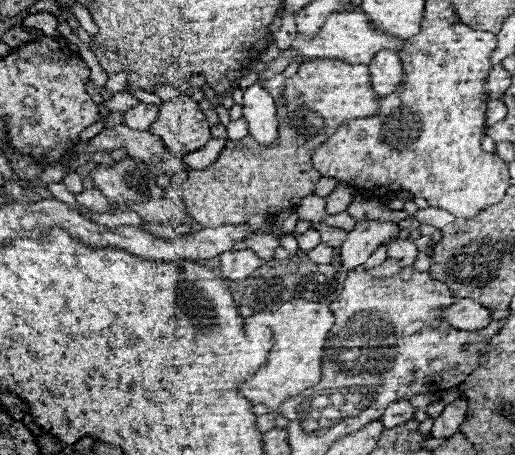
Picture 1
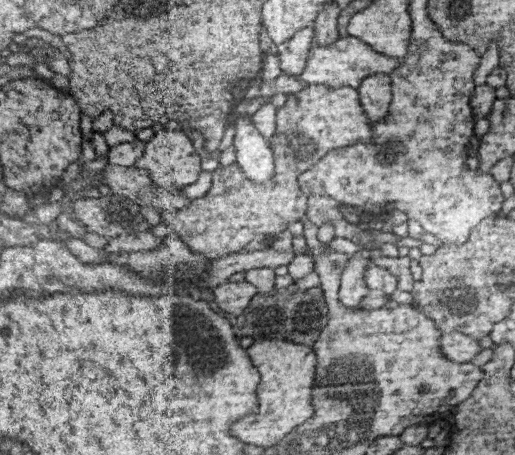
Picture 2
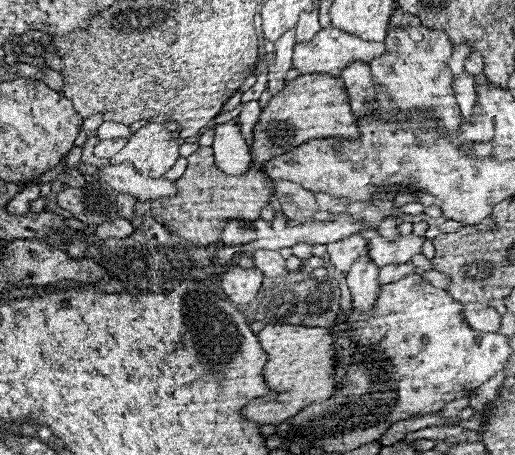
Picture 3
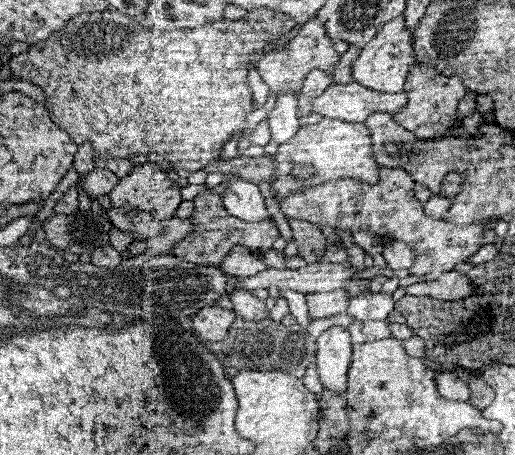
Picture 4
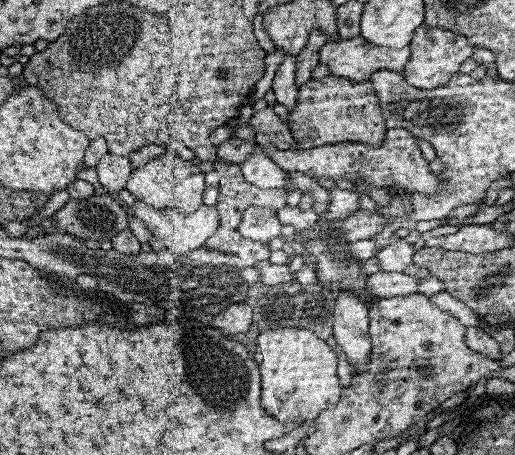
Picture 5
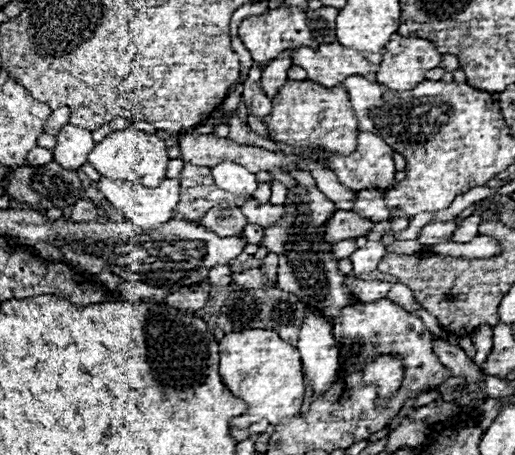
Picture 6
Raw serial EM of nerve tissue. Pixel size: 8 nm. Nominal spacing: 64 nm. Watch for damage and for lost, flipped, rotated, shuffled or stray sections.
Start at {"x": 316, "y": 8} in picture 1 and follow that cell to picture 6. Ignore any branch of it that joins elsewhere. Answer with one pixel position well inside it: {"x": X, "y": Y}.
{"x": 260, "y": 104}

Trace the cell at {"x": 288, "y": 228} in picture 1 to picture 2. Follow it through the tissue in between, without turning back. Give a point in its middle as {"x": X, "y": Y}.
{"x": 284, "y": 243}

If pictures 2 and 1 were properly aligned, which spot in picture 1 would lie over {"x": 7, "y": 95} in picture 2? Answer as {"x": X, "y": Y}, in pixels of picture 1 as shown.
{"x": 21, "y": 56}

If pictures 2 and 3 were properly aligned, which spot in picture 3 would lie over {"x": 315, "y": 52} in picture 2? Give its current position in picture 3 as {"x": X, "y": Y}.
{"x": 301, "y": 41}

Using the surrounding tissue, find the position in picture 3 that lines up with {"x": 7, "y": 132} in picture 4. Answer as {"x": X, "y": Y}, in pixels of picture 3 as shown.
{"x": 15, "y": 115}

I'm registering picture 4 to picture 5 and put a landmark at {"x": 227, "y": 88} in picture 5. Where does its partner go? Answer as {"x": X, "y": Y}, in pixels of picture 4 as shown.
{"x": 213, "y": 134}

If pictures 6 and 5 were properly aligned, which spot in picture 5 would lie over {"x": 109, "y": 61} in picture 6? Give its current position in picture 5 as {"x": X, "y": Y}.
{"x": 143, "y": 90}

